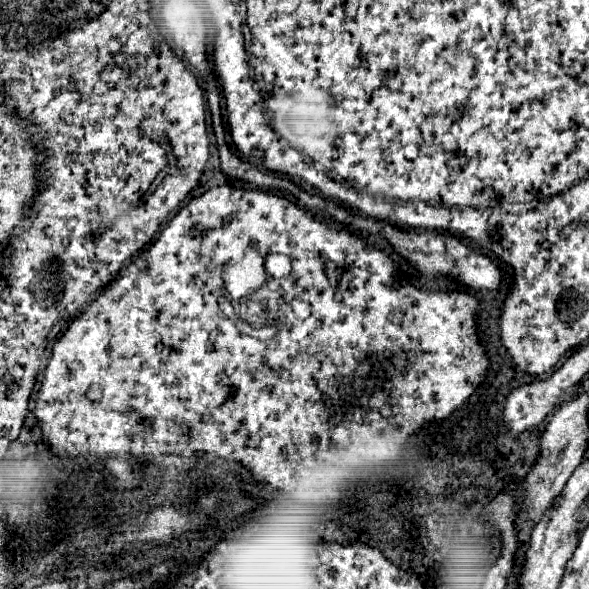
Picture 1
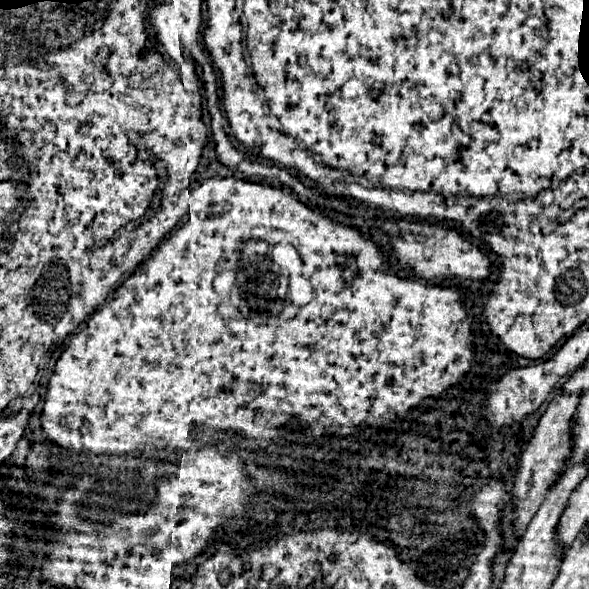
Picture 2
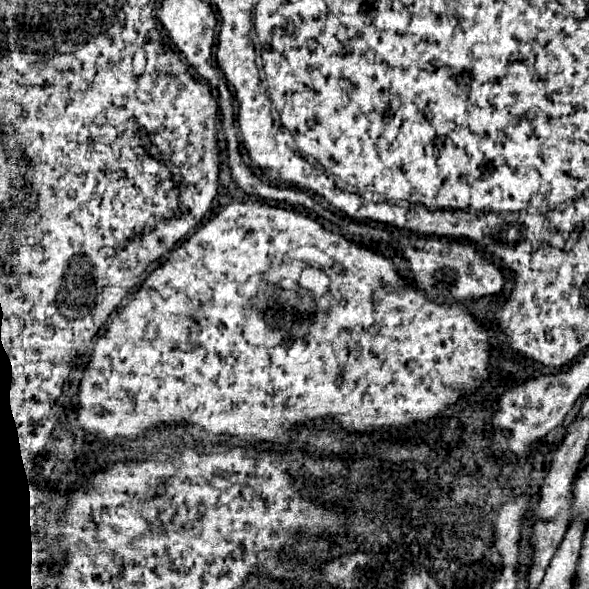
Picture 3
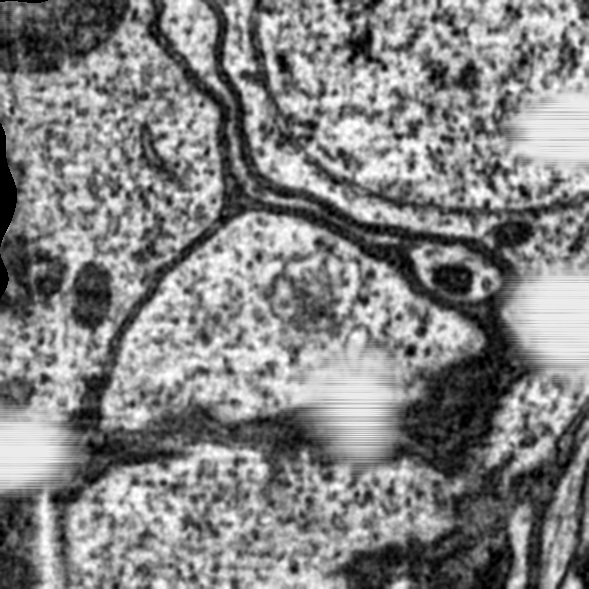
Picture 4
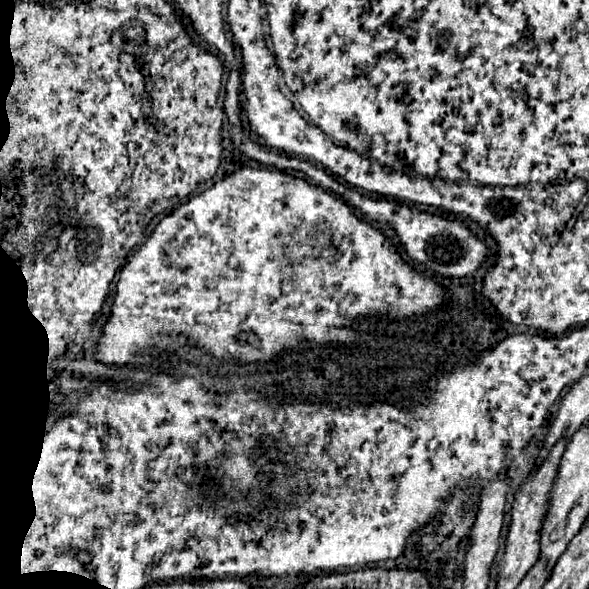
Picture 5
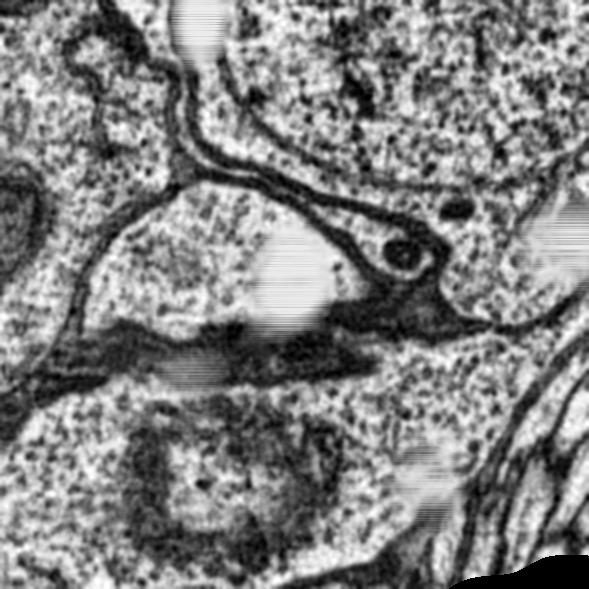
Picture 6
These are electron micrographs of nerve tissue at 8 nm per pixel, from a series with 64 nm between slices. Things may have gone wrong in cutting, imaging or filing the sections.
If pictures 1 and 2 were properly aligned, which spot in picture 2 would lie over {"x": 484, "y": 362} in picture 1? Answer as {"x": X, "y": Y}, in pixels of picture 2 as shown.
{"x": 484, "y": 348}

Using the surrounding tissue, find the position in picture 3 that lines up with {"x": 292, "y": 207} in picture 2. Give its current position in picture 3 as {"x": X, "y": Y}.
{"x": 315, "y": 226}

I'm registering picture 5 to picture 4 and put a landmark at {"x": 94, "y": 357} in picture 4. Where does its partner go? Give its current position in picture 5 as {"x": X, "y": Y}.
{"x": 84, "y": 303}

